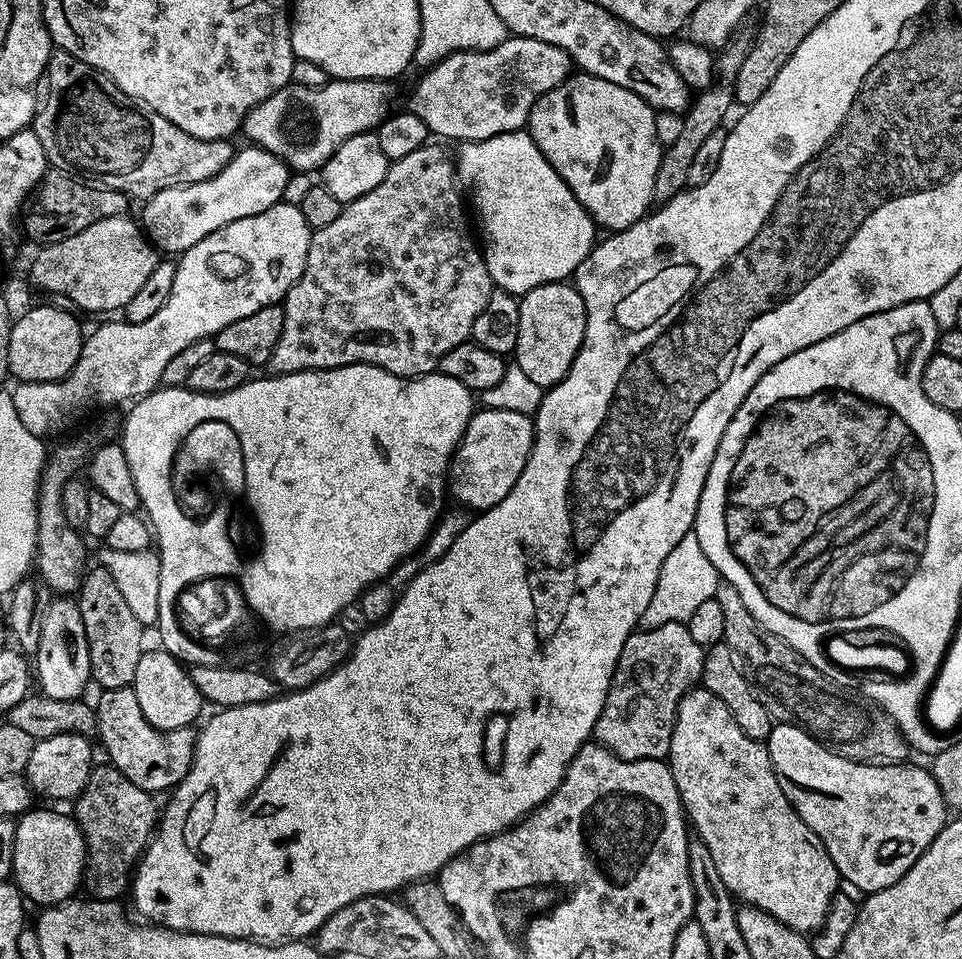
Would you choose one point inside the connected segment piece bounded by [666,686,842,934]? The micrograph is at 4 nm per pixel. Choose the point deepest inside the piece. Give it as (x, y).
(770, 860)

